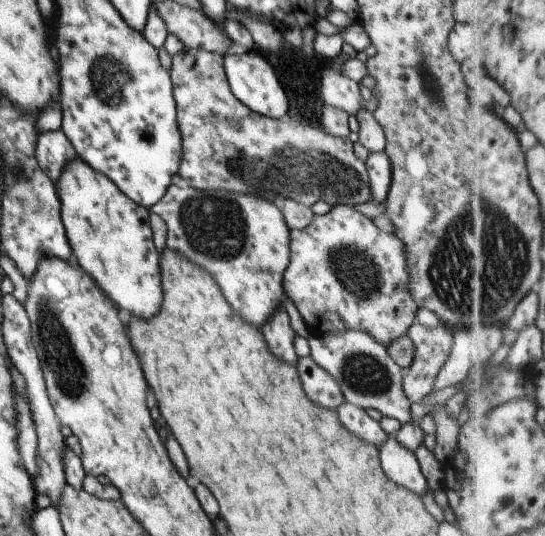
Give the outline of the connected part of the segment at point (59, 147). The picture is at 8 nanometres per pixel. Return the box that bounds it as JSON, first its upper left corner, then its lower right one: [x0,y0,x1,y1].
[35,128,77,183]

